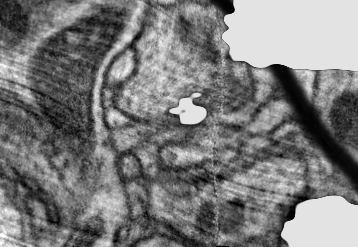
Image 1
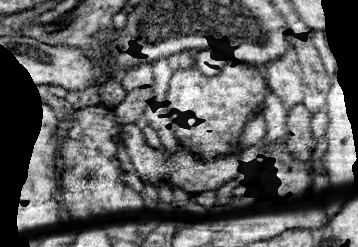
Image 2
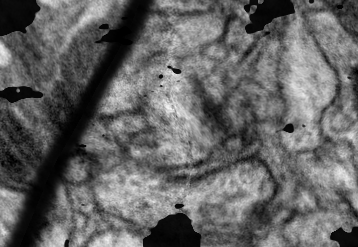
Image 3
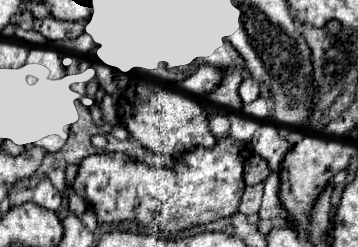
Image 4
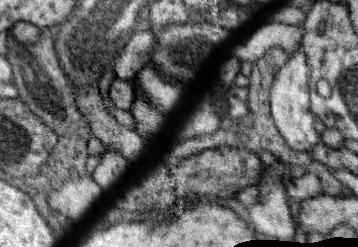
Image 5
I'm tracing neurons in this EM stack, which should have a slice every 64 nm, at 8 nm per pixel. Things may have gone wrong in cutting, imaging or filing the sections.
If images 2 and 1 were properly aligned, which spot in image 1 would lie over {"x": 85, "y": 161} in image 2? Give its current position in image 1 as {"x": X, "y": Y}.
{"x": 197, "y": 213}

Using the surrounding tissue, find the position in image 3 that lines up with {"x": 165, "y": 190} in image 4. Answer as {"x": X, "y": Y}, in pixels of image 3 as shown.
{"x": 175, "y": 194}

